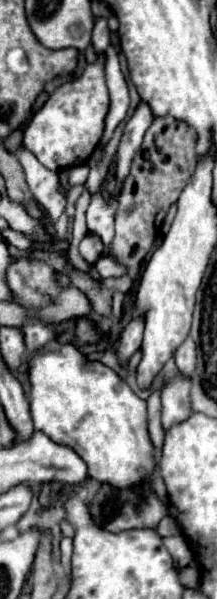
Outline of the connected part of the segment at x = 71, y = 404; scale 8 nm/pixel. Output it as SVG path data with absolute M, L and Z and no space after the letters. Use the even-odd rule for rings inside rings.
M53 338L43 348L31 352L29 384L29 410L35 430L45 432L49 438L61 444L69 444L85 460L91 478L109 482L117 488L129 488L129 484L137 484L137 480L151 478L153 444L147 432L147 404L117 372L97 360L87 360L71 342L61 344L57 338Z

